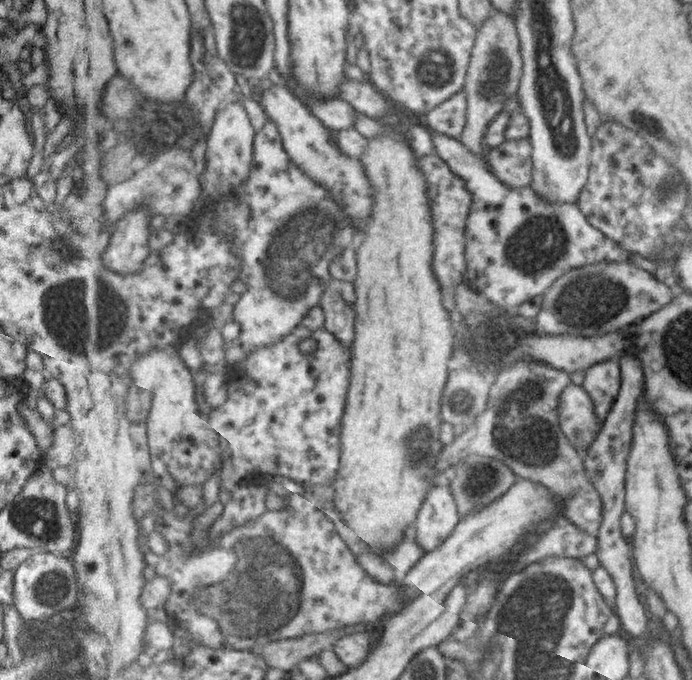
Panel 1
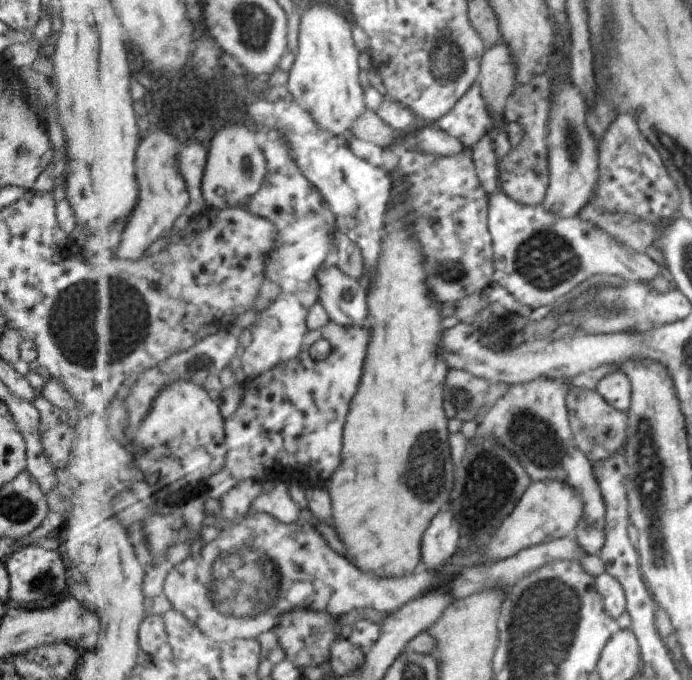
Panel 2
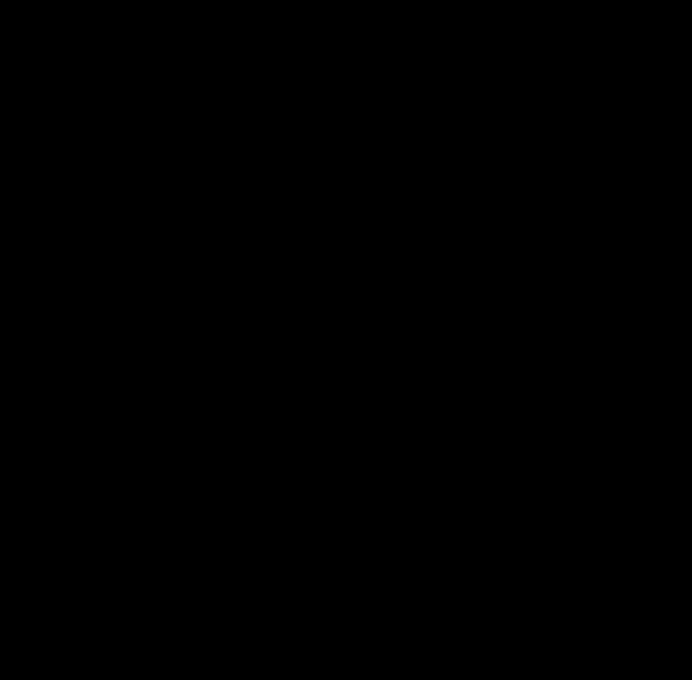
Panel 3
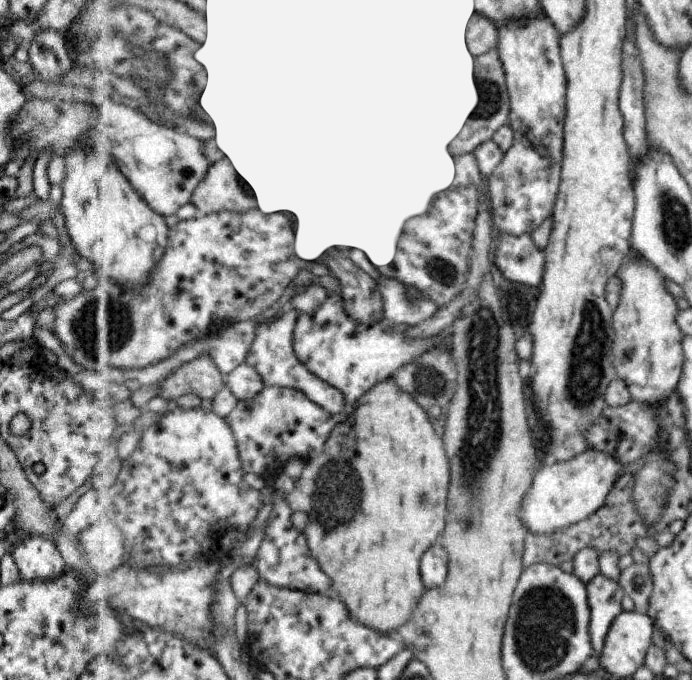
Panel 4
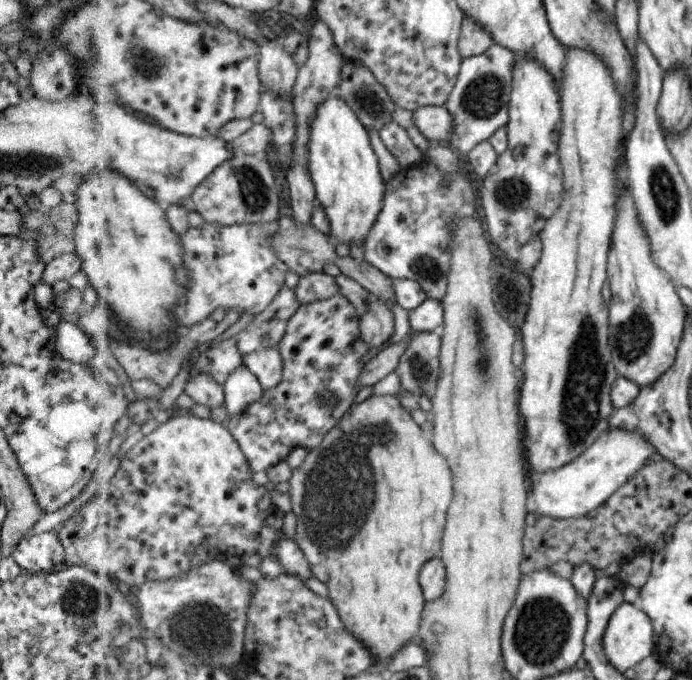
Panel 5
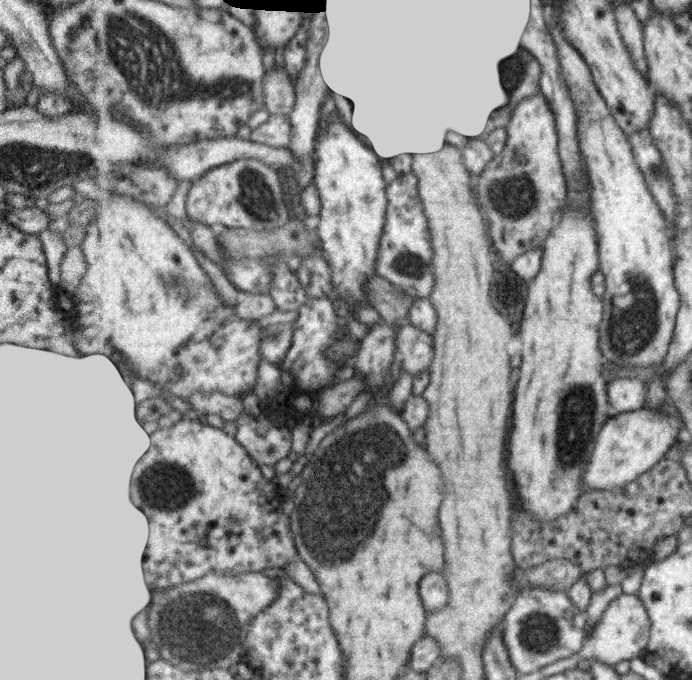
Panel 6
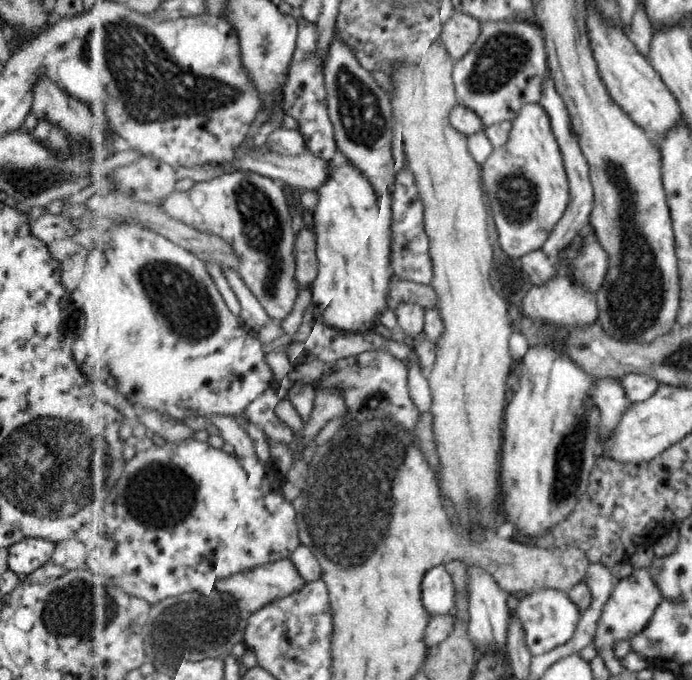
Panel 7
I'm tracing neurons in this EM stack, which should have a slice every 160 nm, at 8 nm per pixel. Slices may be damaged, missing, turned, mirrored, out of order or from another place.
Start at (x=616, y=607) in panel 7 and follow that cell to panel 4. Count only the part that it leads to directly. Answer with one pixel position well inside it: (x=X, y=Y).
(x=630, y=639)

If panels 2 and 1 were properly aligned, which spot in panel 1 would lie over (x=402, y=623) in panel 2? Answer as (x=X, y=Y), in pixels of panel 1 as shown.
(x=412, y=629)

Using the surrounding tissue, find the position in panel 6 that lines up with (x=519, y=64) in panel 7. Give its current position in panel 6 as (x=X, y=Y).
(x=515, y=75)

